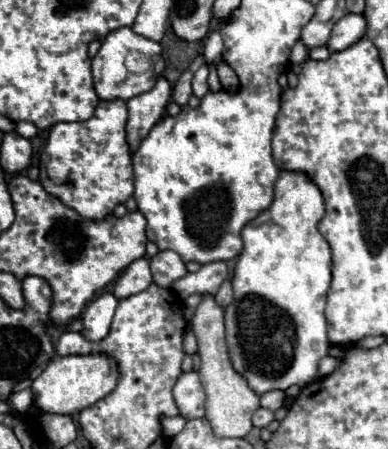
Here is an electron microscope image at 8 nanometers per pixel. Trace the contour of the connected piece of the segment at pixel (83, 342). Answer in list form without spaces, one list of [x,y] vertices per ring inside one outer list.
[[[63,333],[55,345],[57,355],[89,355],[93,351],[91,343],[81,333]]]

